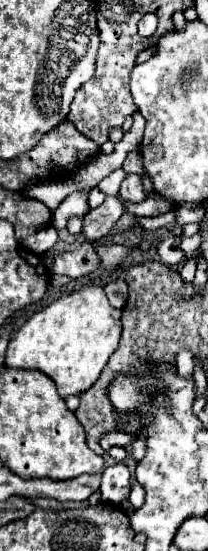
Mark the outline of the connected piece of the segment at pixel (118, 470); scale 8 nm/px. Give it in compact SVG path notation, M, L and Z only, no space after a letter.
M123 462L103 470L103 482L101 482L103 502L119 506L125 498L129 498L129 492L131 492L131 474Z

